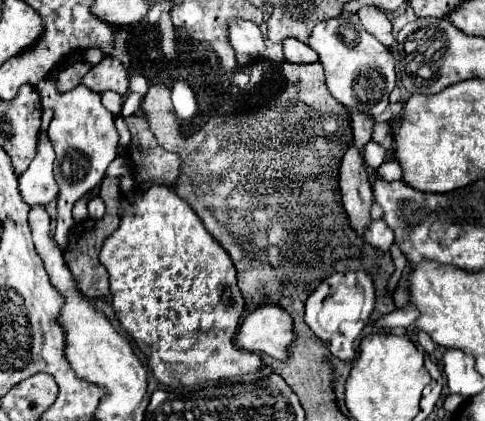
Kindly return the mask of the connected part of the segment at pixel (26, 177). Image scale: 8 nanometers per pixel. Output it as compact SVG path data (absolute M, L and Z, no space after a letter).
M40 133L36 155L30 167L18 177L18 189L22 199L28 205L48 205L56 199L56 183L52 177L52 163L54 163L54 149L46 133Z

